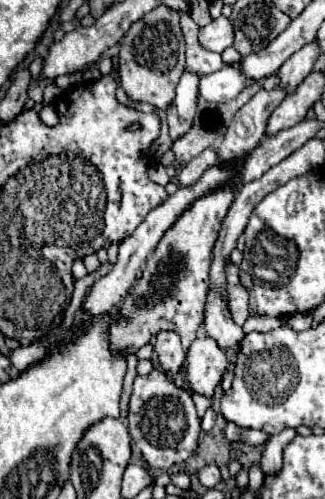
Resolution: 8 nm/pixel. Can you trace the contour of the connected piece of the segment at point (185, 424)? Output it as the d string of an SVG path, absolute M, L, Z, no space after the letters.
M155 368L151 374L135 378L129 400L129 434L135 446L141 450L145 462L151 468L163 470L185 462L193 454L201 434L201 420L197 418L191 396L185 390L179 390L161 370Z

